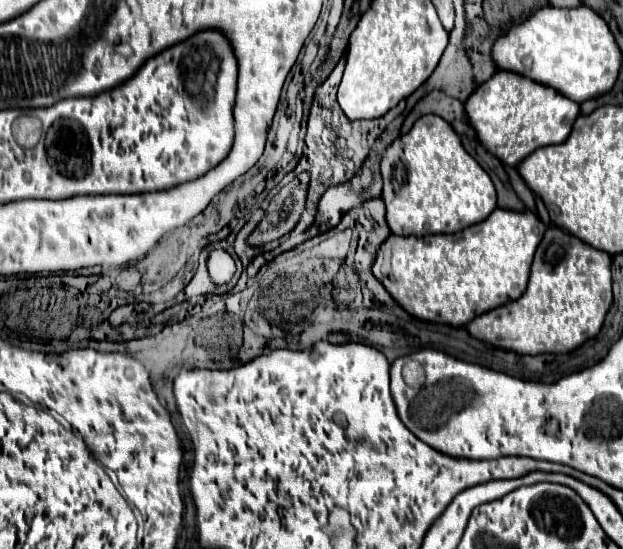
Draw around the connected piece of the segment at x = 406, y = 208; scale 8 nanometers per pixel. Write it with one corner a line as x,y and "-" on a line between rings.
437,115
417,119
407,135
387,147
381,159
381,175
387,225
395,235
425,237
431,233
457,233
485,221
497,207
493,181
463,149
453,127

